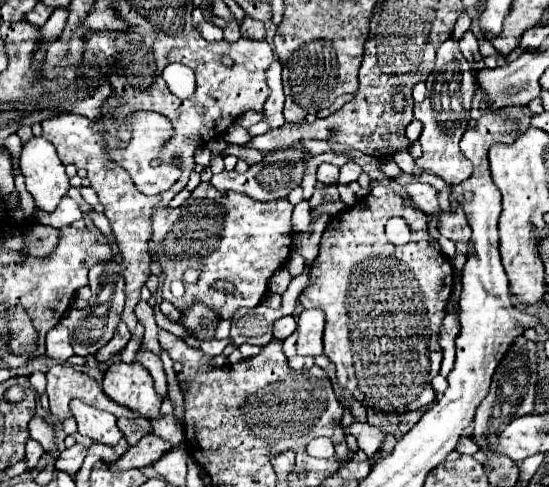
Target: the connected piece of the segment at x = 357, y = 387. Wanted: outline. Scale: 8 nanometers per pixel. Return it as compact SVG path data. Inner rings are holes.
M377 184L365 198L333 216L327 224L321 236L319 256L309 264L309 284L299 294L299 302L303 308L319 308L325 312L325 356L337 366L341 388L347 388L363 406L371 406L379 412L407 412L435 400L431 380L441 368L439 326L451 292L453 264L431 244L427 214L417 210L399 192ZM393 216L401 216L409 222L411 242L405 246L395 246L385 236L385 222Z

